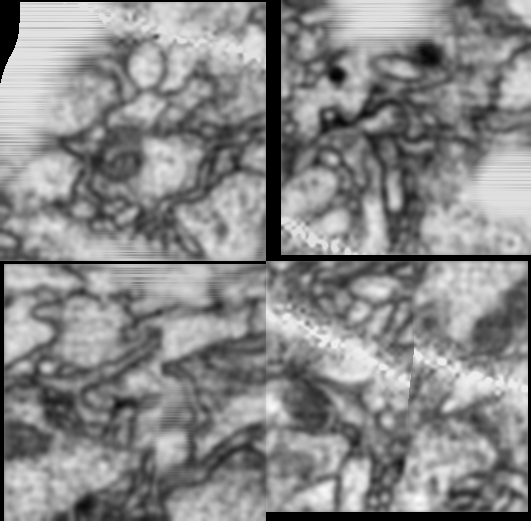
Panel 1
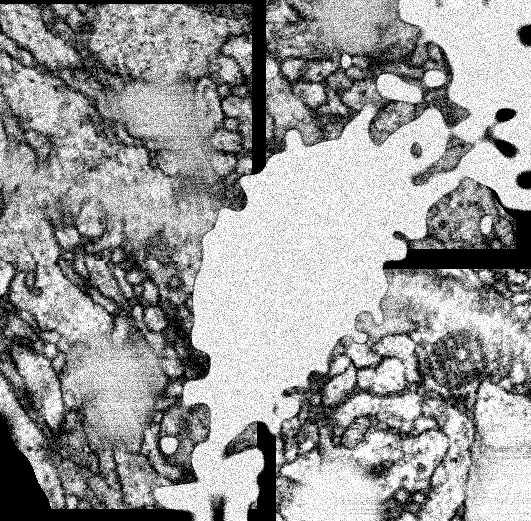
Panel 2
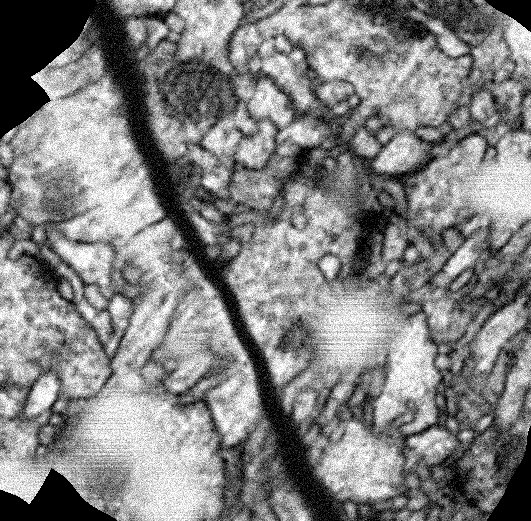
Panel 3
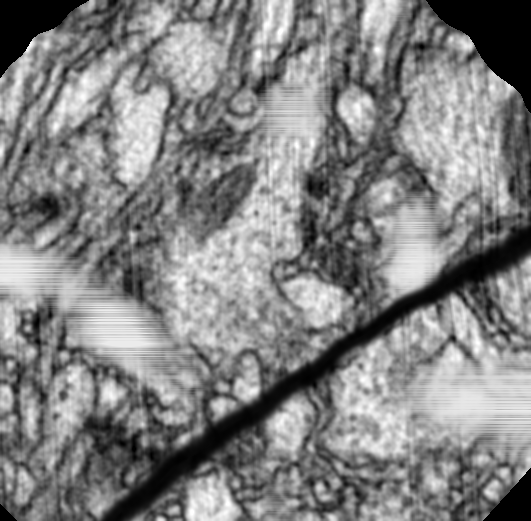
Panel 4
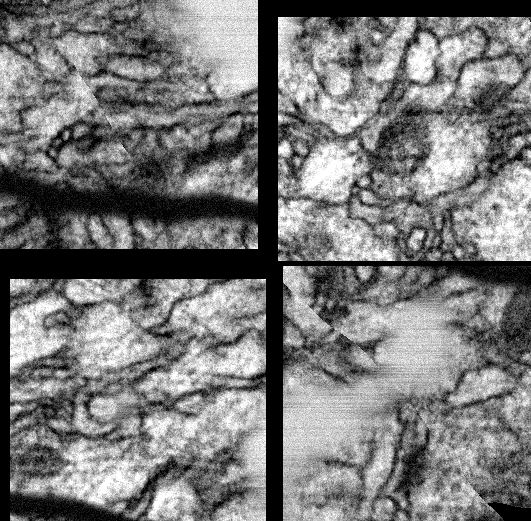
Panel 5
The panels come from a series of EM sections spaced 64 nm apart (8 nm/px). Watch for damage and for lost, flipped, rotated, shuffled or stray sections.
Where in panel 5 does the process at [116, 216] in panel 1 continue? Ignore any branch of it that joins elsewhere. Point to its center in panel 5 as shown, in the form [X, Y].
[415, 212]

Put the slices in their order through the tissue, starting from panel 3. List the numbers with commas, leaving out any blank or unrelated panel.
3, 2, 5, 4, 1

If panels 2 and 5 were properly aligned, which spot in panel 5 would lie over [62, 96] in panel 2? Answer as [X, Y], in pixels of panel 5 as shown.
[219, 442]

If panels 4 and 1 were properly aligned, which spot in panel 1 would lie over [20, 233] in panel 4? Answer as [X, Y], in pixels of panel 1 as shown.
[392, 51]

